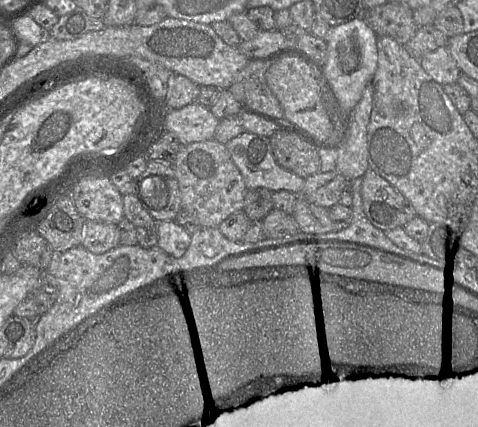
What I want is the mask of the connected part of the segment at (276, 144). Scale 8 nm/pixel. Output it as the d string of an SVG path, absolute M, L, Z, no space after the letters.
M277 131L270 137L277 163L301 178L320 172L319 149L293 133Z

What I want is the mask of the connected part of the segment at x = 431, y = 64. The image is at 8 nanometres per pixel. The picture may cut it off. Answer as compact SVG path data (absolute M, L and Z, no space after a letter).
M446 46L439 47L418 60L424 71L441 85L456 83L462 73Z

